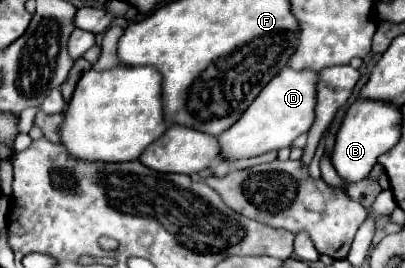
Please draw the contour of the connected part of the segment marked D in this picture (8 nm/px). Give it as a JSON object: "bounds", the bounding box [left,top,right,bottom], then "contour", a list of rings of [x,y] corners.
{"bounds":[221,68,317,162],"contour":[[[285,68],[279,72],[257,96],[257,100],[247,108],[247,112],[221,136],[221,156],[235,162],[239,158],[251,158],[265,154],[269,150],[281,150],[291,146],[299,134],[309,132],[315,122],[317,104],[317,72],[313,70],[293,70]]]}

